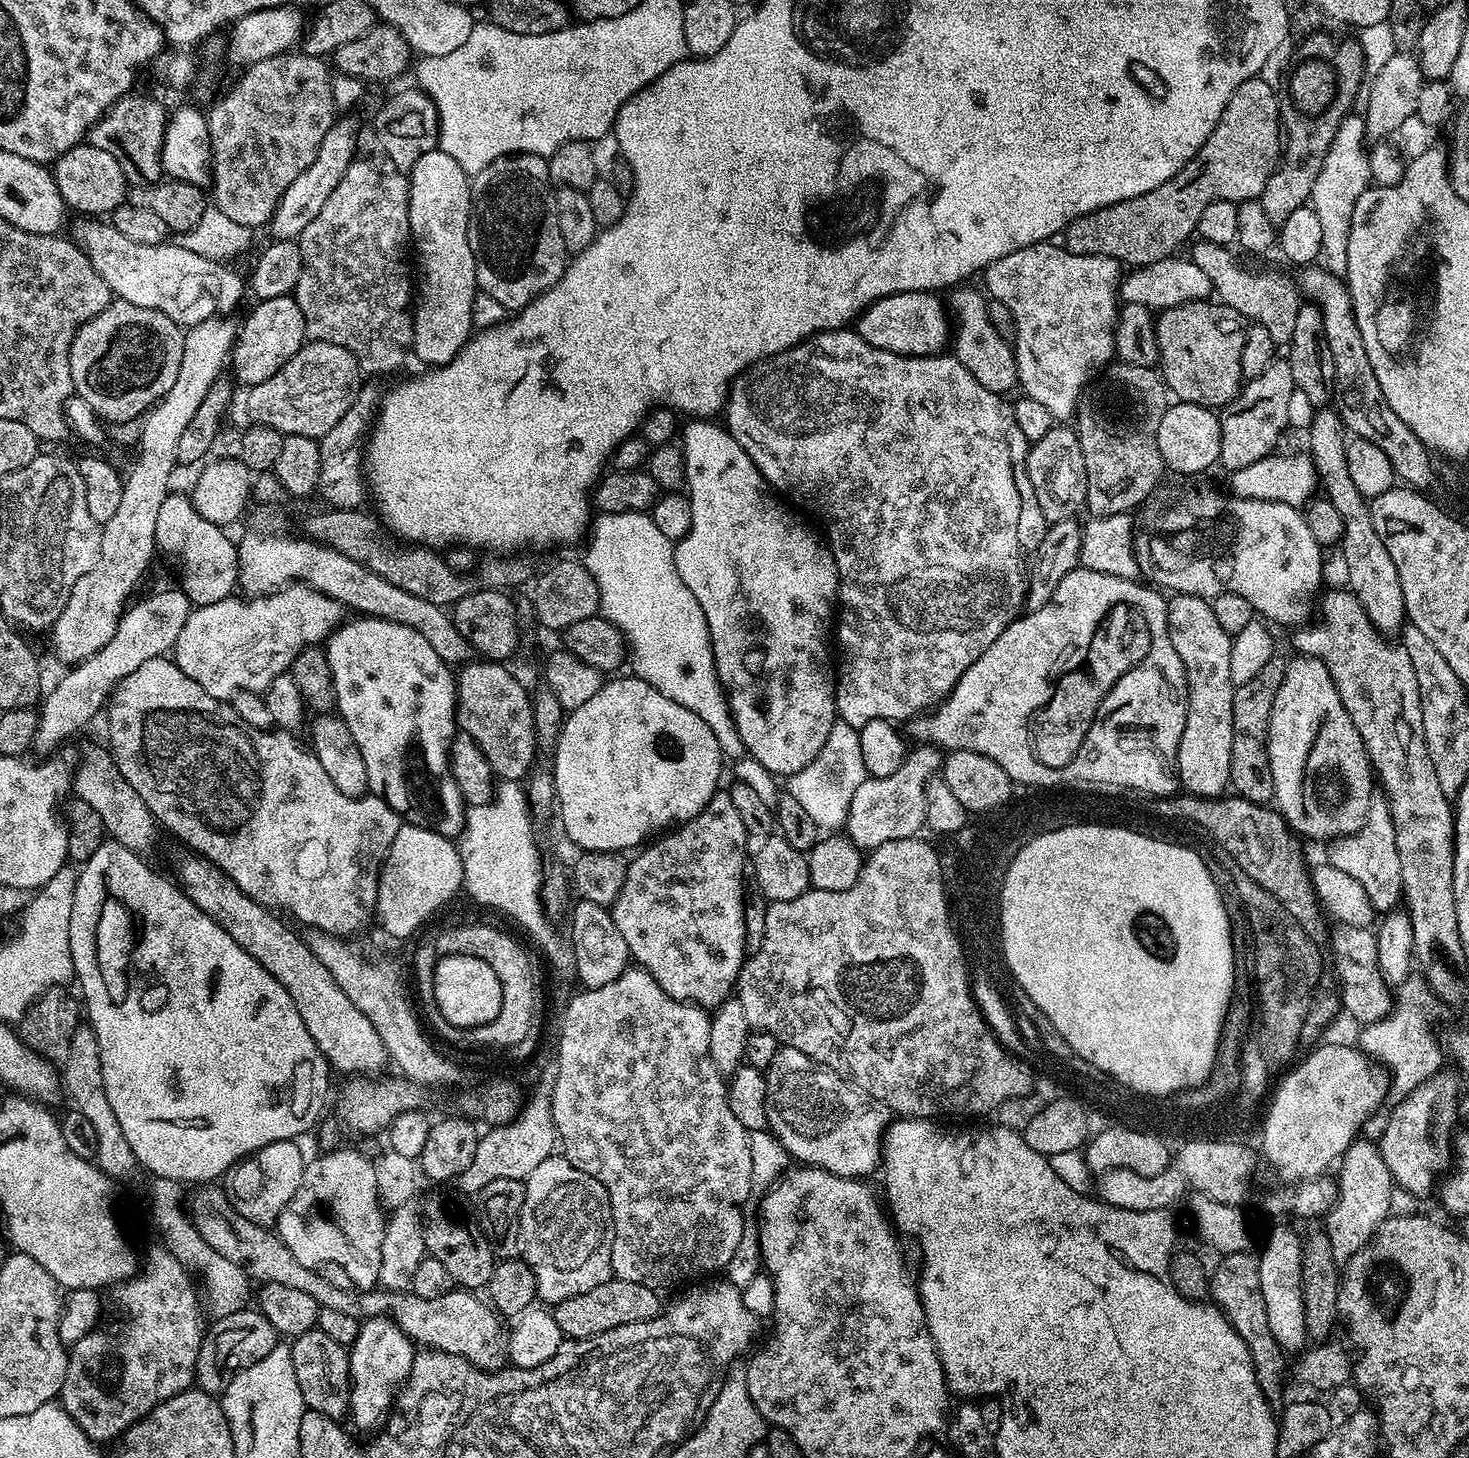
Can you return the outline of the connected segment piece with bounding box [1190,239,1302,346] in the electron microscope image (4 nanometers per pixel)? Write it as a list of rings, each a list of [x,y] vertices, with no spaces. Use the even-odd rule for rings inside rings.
[[[1203,239],[1197,243],[1190,252],[1190,259],[1202,270],[1206,270],[1206,278],[1210,278],[1219,303],[1238,310],[1238,314],[1242,314],[1253,324],[1266,326],[1266,330],[1270,330],[1270,338],[1274,338],[1277,346],[1287,345],[1294,334],[1302,303],[1302,293],[1297,281],[1280,272],[1251,272],[1246,265],[1236,261],[1231,247],[1212,244]]]

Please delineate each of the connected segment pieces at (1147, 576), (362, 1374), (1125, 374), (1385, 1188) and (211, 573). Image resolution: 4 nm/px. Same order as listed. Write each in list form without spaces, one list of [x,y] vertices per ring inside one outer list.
[[[1233,495],[1227,499],[1216,496],[1205,504],[1200,500],[1180,500],[1173,508],[1158,513],[1145,526],[1144,533],[1141,536],[1139,533],[1134,540],[1140,576],[1149,585],[1169,588],[1169,593],[1182,596],[1211,598],[1223,592],[1242,594],[1242,598],[1250,602],[1253,613],[1259,614],[1265,621],[1273,625],[1303,625],[1309,619],[1308,611],[1314,608],[1312,595],[1321,591],[1322,552],[1322,546],[1314,538],[1305,513],[1282,502],[1251,500]]]
[[[377,1318],[361,1323],[360,1333],[348,1354],[348,1412],[352,1416],[353,1429],[375,1433],[389,1423],[388,1411],[394,1408],[398,1389],[408,1379],[417,1351],[417,1345],[396,1325],[395,1320]]]
[[[1113,362],[1107,368],[1103,369],[1102,376],[1105,376],[1108,381],[1105,384],[1096,382],[1085,388],[1084,395],[1081,396],[1074,413],[1074,424],[1078,429],[1080,445],[1082,446],[1082,458],[1086,462],[1086,508],[1087,511],[1092,511],[1091,515],[1093,517],[1113,516],[1114,514],[1122,514],[1123,512],[1131,513],[1133,511],[1132,508],[1138,507],[1159,486],[1160,479],[1166,476],[1162,450],[1158,448],[1158,426],[1162,423],[1162,414],[1168,409],[1170,400],[1166,395],[1166,385],[1159,371],[1156,368],[1143,368],[1142,366],[1134,366],[1133,364]]]
[[[1357,1138],[1338,1161],[1340,1173],[1334,1176],[1336,1199],[1326,1213],[1326,1231],[1332,1253],[1337,1262],[1347,1262],[1376,1232],[1376,1227],[1390,1215],[1390,1198],[1394,1181],[1379,1147],[1363,1138]]]
[[[169,493],[158,510],[155,527],[157,551],[178,572],[179,587],[195,607],[229,599],[239,583],[239,547],[226,533],[223,527],[202,518],[191,499],[183,493]]]

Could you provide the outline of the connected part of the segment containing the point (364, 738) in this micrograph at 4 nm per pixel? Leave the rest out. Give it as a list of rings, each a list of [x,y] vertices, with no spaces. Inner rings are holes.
[[[361,615],[356,619],[360,620],[349,619],[328,637],[326,651],[334,678],[335,711],[340,719],[346,722],[350,734],[354,734],[354,742],[358,742],[358,750],[362,750],[362,758],[366,762],[369,789],[373,793],[383,796],[386,803],[400,815],[401,821],[407,822],[411,827],[425,828],[449,838],[456,838],[456,835],[459,837],[466,828],[466,805],[458,790],[456,780],[452,776],[452,768],[448,765],[448,754],[452,750],[452,742],[458,732],[456,676],[453,669],[445,664],[442,658],[438,658],[438,654],[434,654],[434,646],[430,646],[430,642],[426,642],[426,638],[422,638],[422,634],[418,630],[414,630],[410,626],[402,626],[393,620],[382,620],[379,616]]]

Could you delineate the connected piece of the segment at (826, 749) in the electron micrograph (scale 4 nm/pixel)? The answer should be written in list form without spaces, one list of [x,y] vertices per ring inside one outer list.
[[[837,722],[830,730],[830,738],[826,738],[826,746],[822,746],[819,754],[800,772],[787,777],[786,792],[802,804],[803,809],[814,818],[821,829],[836,830],[839,829],[836,828],[839,824],[841,827],[847,821],[854,790],[862,786],[862,782],[868,777],[857,729]]]

